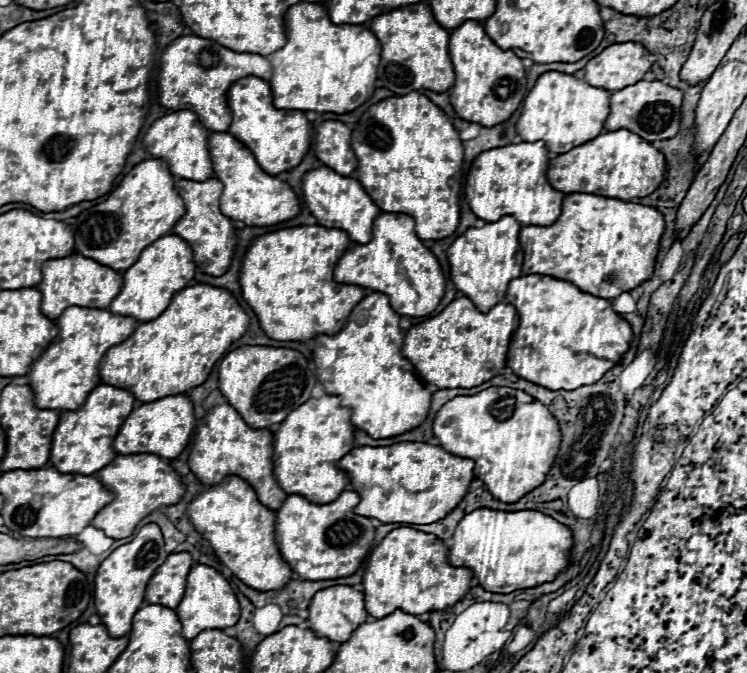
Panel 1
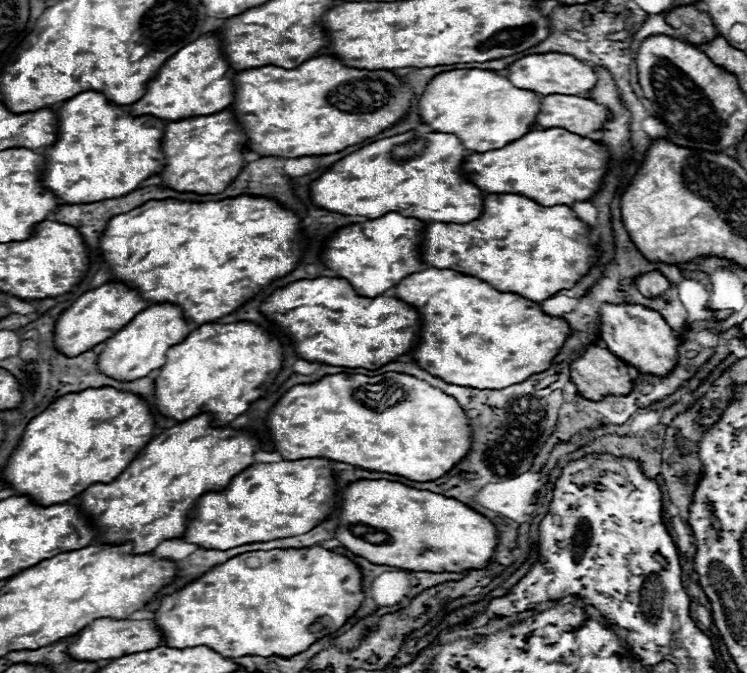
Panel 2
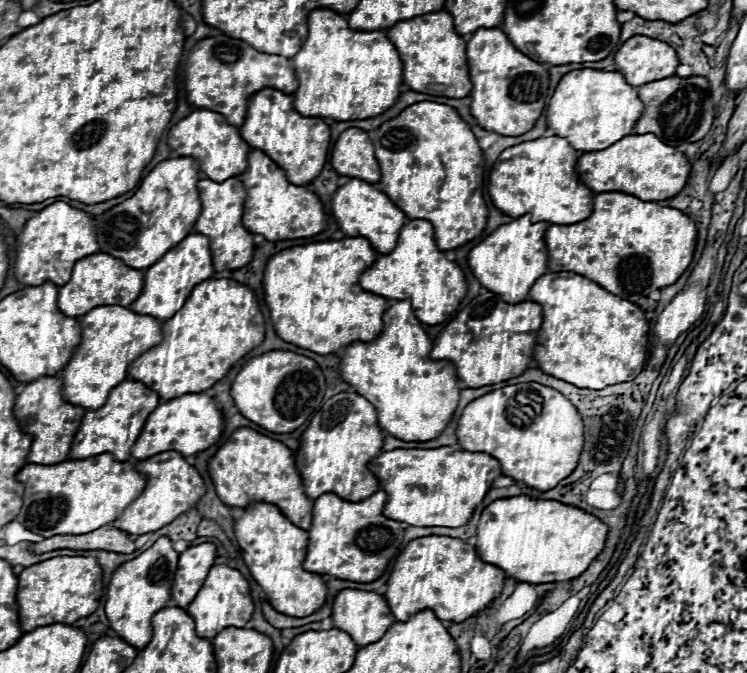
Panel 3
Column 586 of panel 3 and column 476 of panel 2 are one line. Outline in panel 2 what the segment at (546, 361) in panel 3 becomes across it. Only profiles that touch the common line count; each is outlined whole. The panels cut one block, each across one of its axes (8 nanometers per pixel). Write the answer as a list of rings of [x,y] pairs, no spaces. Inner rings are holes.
[[[426,268],[422,272],[414,272],[394,286],[394,296],[414,306],[420,314],[420,342],[410,352],[412,360],[428,374],[456,386],[502,390],[512,384],[520,384],[528,376],[546,370],[570,334],[566,322],[544,314],[536,302],[518,294],[498,292],[490,284],[454,270]]]

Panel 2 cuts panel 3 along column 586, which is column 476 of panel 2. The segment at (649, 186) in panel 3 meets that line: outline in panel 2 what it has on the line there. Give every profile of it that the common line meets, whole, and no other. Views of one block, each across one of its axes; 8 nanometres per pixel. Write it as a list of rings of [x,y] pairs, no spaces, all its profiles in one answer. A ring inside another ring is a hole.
[[[564,128],[532,130],[522,138],[488,152],[474,152],[462,162],[466,178],[482,192],[520,194],[542,206],[584,202],[594,196],[608,164],[608,150],[598,142]]]

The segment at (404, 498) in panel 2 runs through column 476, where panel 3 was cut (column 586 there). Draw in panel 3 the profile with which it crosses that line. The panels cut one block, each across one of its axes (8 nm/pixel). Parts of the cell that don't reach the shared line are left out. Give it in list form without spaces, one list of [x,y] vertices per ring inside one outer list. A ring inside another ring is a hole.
[[[514,496],[496,500],[482,510],[476,530],[476,550],[484,562],[502,568],[508,578],[516,578],[518,582],[566,582],[580,576],[602,552],[606,534],[608,526],[580,508],[556,500]]]

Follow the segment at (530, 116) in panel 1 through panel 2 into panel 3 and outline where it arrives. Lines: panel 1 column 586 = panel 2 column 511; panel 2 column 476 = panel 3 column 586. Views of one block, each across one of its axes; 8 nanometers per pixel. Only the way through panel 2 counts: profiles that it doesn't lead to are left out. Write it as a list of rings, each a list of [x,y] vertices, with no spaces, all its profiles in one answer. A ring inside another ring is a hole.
[[[572,70],[562,76],[546,106],[546,124],[556,136],[568,138],[574,150],[594,152],[628,136],[642,110],[644,104],[638,100],[636,88],[626,84],[622,74],[604,70]]]

